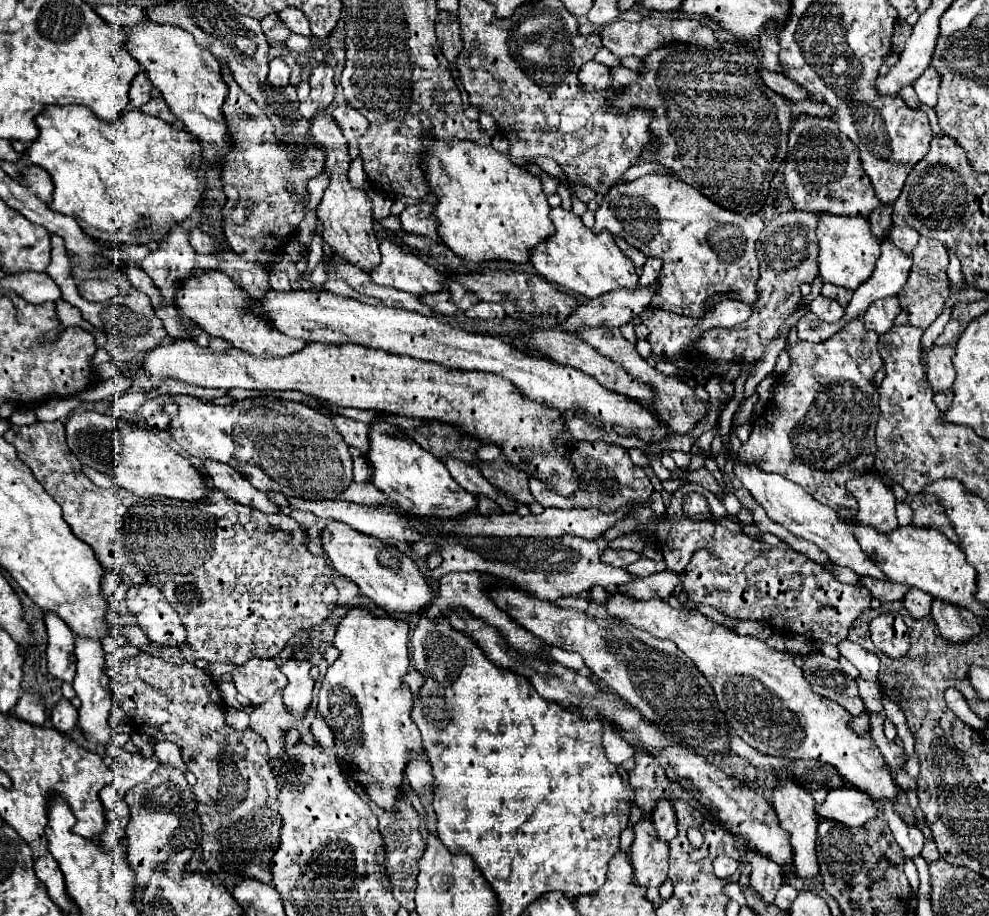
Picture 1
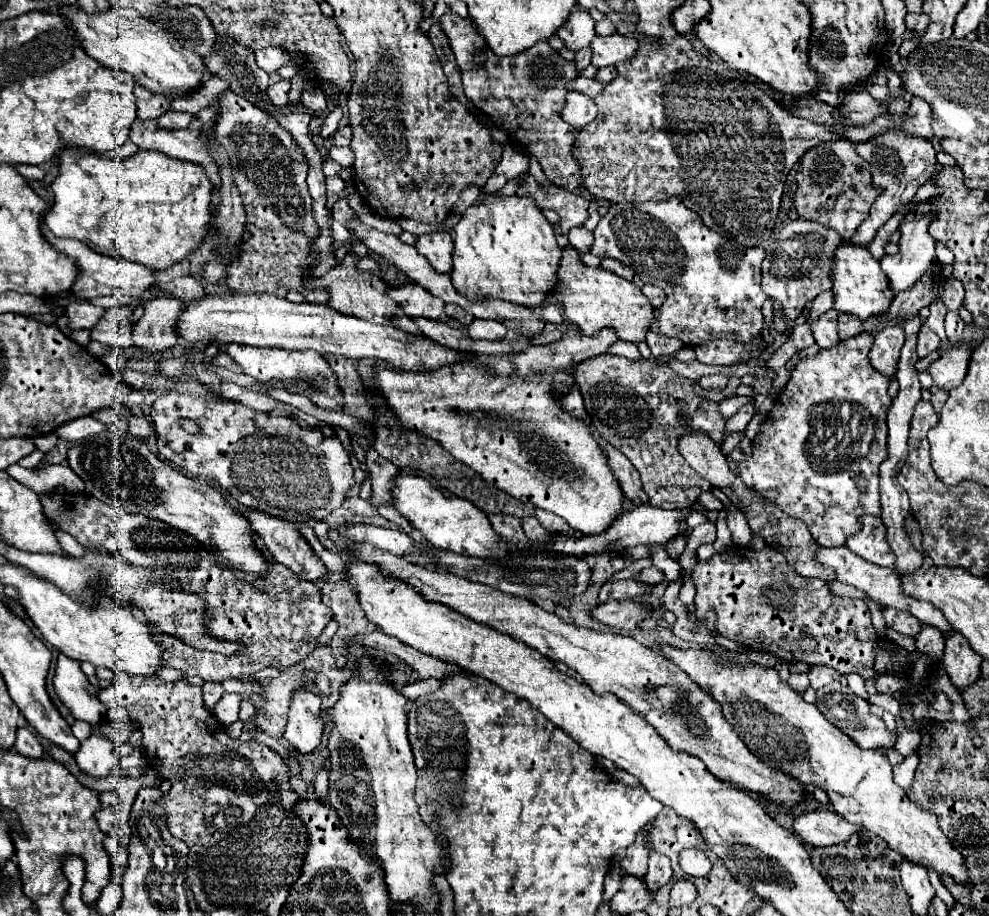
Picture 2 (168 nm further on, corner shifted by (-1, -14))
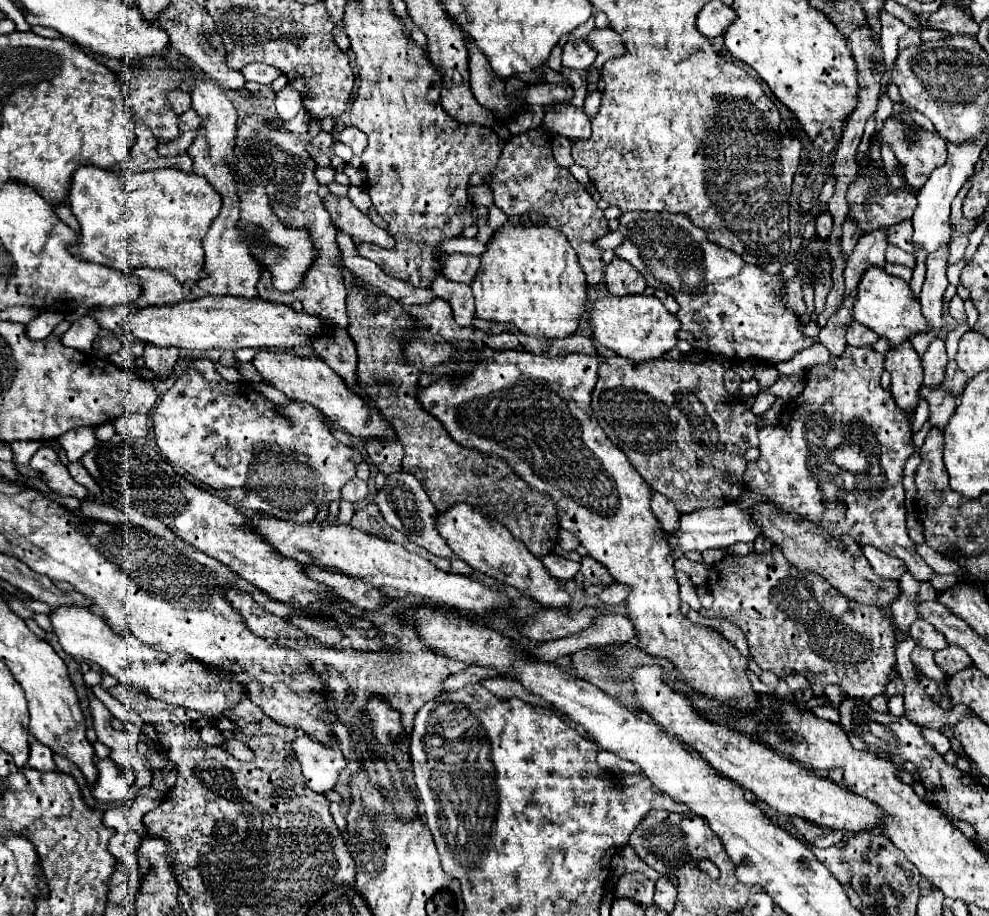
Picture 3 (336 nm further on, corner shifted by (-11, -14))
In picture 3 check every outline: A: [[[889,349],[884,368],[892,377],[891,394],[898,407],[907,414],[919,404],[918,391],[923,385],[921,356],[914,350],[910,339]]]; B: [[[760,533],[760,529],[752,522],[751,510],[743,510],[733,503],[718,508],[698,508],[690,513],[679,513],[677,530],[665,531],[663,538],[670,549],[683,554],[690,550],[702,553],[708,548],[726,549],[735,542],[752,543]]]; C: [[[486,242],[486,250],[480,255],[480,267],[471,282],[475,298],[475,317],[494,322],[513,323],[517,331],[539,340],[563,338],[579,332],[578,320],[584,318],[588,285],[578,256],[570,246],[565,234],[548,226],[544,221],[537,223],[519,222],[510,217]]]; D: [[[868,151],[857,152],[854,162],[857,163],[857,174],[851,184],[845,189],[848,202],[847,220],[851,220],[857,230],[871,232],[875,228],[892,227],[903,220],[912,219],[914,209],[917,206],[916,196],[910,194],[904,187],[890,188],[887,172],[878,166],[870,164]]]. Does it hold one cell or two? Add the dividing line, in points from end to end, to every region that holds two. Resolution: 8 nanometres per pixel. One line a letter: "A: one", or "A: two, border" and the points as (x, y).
A: one
B: one
C: one
D: one

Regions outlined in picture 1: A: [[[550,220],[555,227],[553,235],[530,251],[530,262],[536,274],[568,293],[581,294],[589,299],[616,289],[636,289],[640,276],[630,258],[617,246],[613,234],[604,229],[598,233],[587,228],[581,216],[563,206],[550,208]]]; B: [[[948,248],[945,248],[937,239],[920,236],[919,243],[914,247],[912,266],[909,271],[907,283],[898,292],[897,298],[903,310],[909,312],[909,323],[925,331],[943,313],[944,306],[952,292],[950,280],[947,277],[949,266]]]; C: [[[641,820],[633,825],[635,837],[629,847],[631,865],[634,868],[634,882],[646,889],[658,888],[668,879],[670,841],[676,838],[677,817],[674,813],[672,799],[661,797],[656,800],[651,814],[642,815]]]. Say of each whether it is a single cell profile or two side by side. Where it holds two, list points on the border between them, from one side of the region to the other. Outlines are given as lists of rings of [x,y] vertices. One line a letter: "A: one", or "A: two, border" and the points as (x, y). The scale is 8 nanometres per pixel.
A: one
B: one
C: two, border (651, 814), (656, 834), (663, 840), (669, 841)

